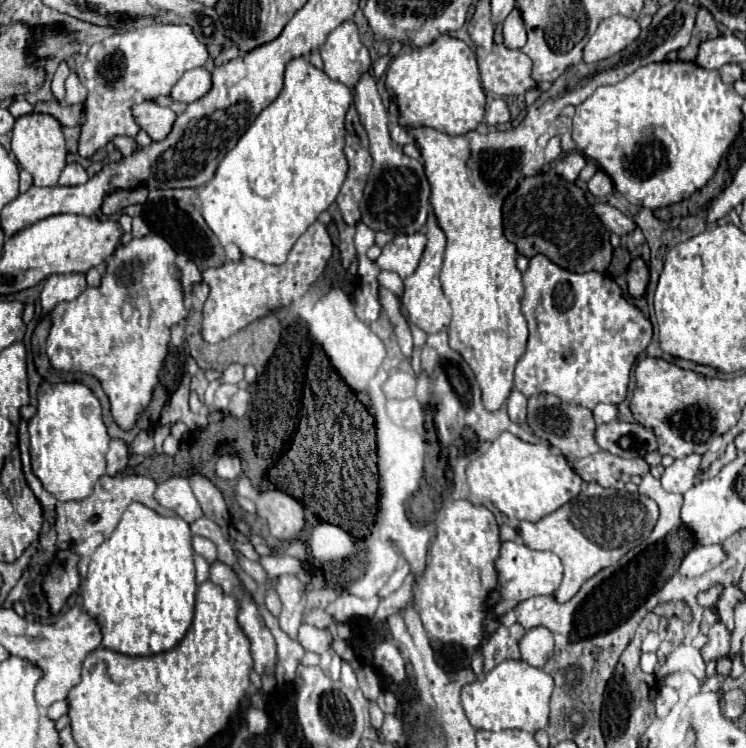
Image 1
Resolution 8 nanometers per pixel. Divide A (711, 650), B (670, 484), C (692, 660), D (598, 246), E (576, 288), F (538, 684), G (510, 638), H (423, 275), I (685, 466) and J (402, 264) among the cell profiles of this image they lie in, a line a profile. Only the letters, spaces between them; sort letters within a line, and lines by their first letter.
A
B I
C
D
E
F
G
H
J

